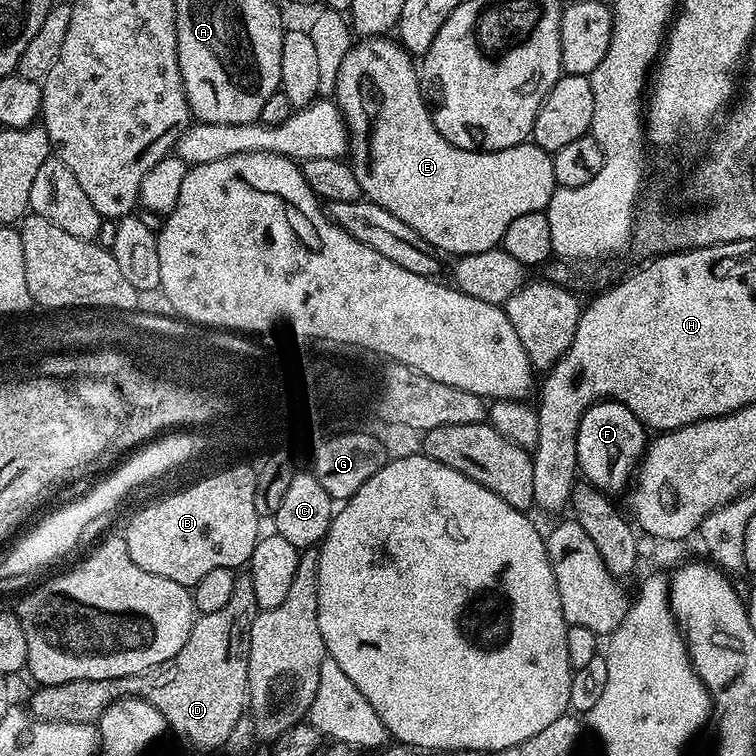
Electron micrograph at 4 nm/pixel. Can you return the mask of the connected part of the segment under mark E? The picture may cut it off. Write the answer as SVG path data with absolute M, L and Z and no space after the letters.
M383 35L357 39L346 58L342 58L336 79L334 99L348 127L350 163L363 199L390 210L398 222L406 222L410 230L422 234L437 253L449 252L449 257L455 258L497 247L514 218L547 209L558 186L551 155L531 142L497 152L471 152L446 142L434 126L430 104L428 108L424 101L412 53L395 39L388 39L392 38Z

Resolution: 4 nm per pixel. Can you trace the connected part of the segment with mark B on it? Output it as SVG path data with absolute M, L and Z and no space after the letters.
M236 462L216 471L213 476L133 514L122 535L130 558L142 570L150 570L158 578L170 578L170 582L194 586L210 570L240 570L251 561L254 546L262 535L262 518L254 506L256 469Z

